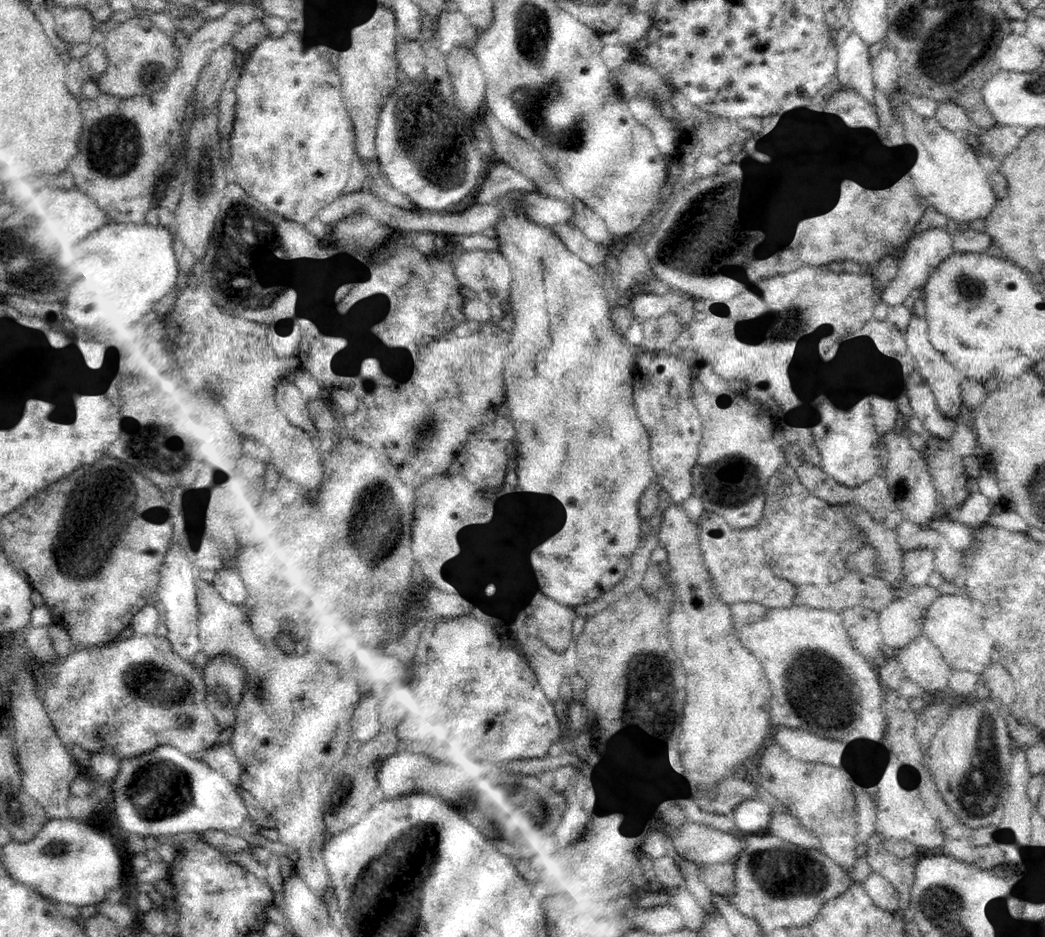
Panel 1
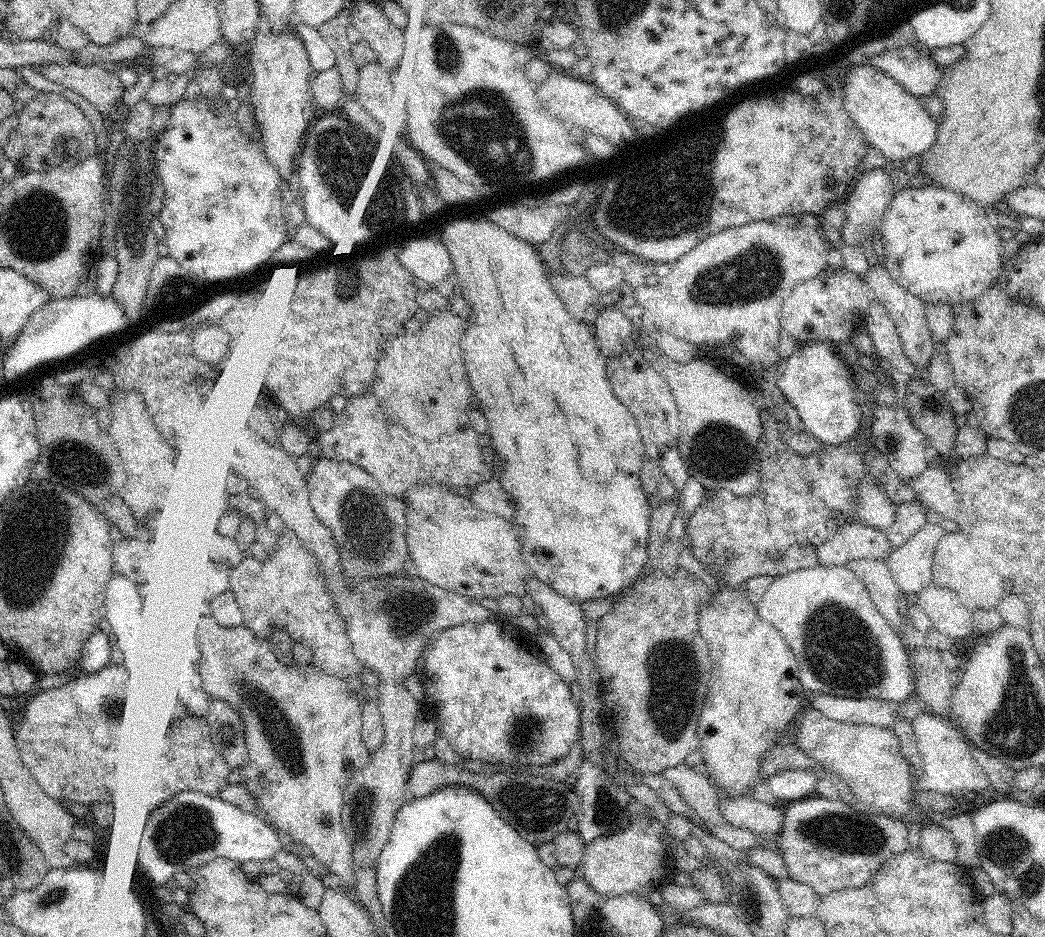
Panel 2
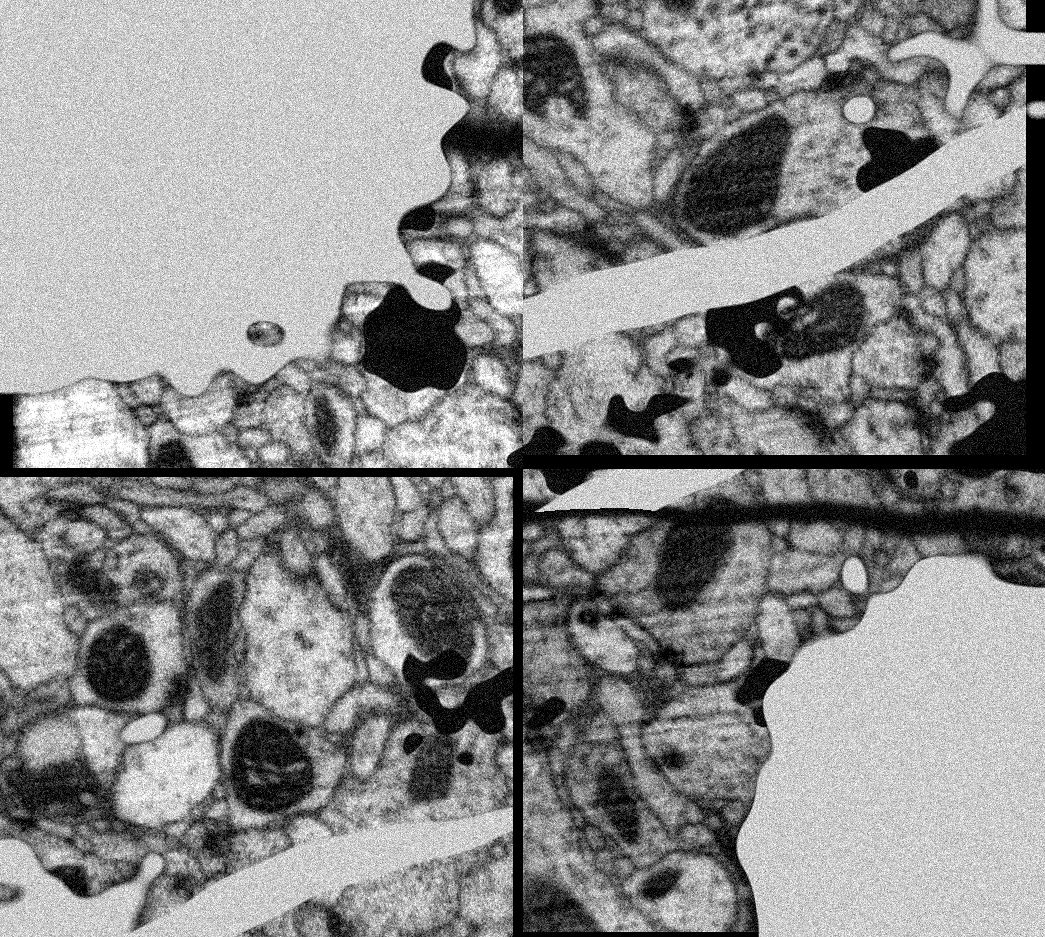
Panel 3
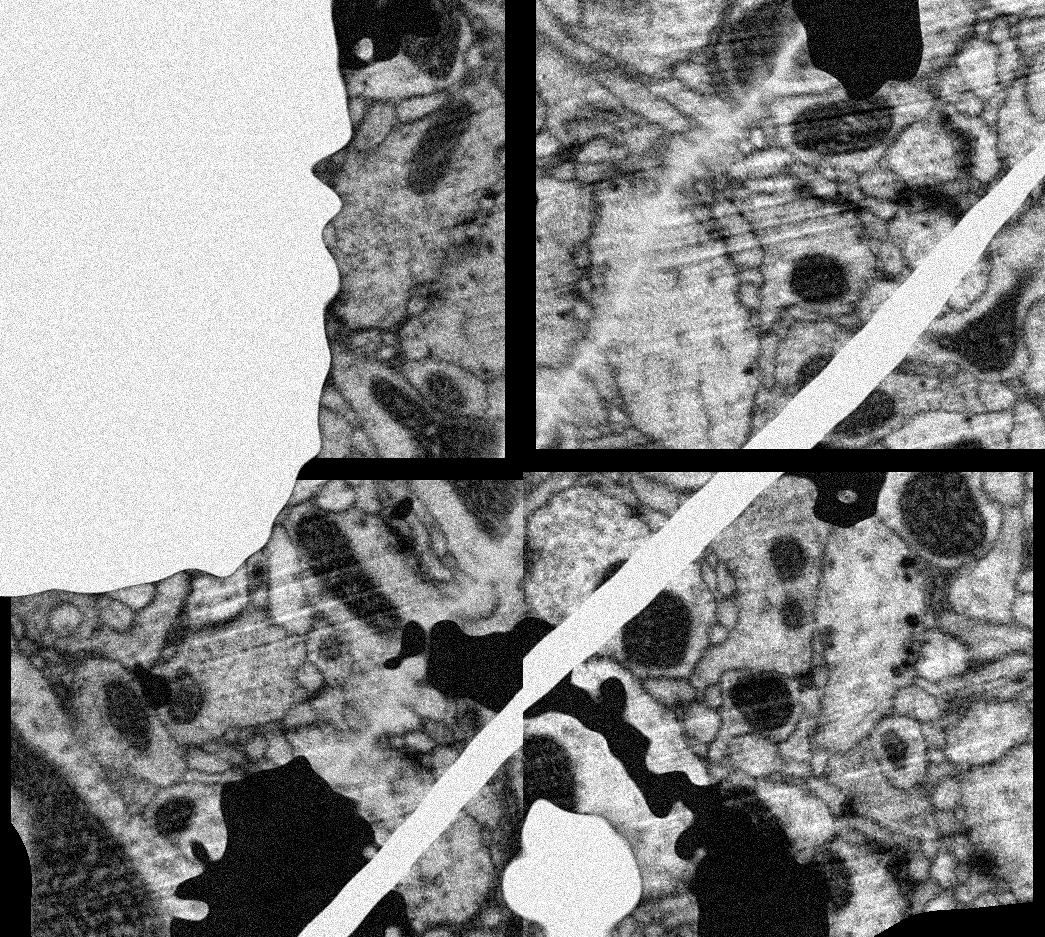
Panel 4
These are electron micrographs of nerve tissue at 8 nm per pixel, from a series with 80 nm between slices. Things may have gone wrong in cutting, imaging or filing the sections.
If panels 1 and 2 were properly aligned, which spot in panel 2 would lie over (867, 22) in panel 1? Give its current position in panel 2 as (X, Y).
(801, 10)

